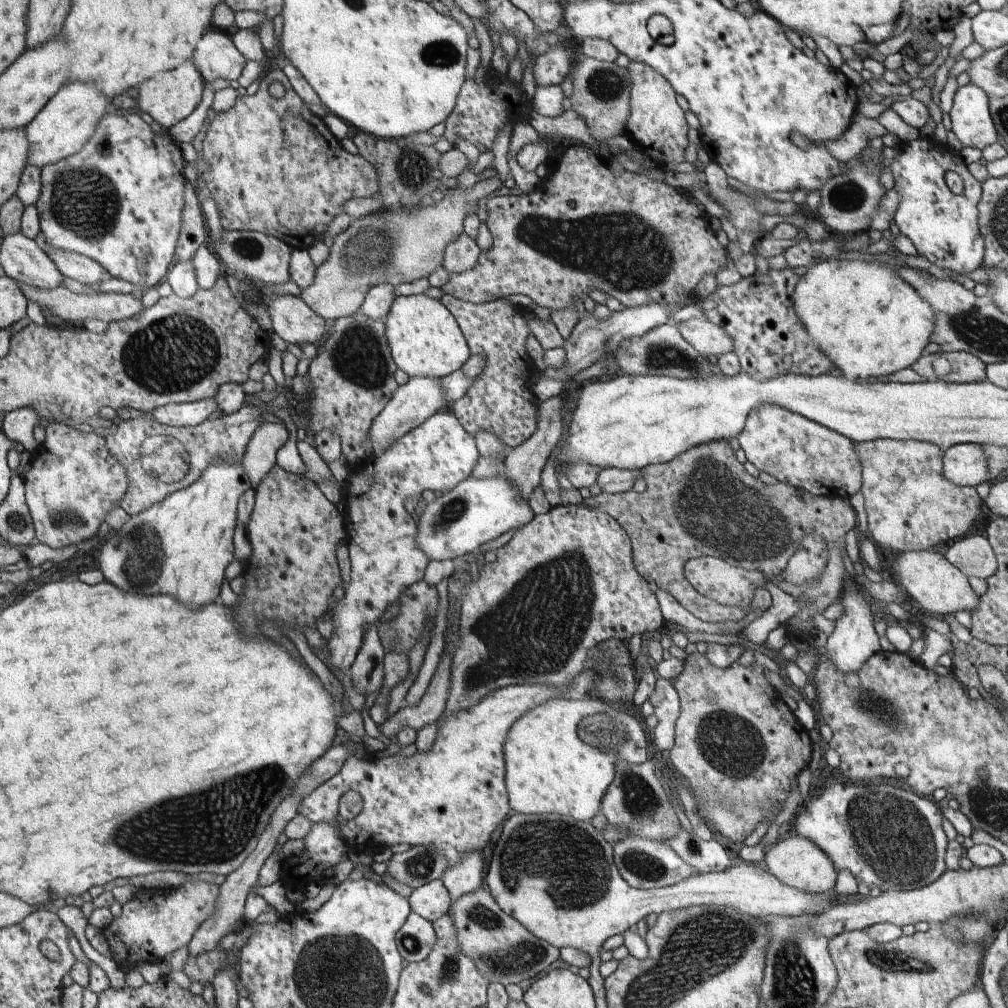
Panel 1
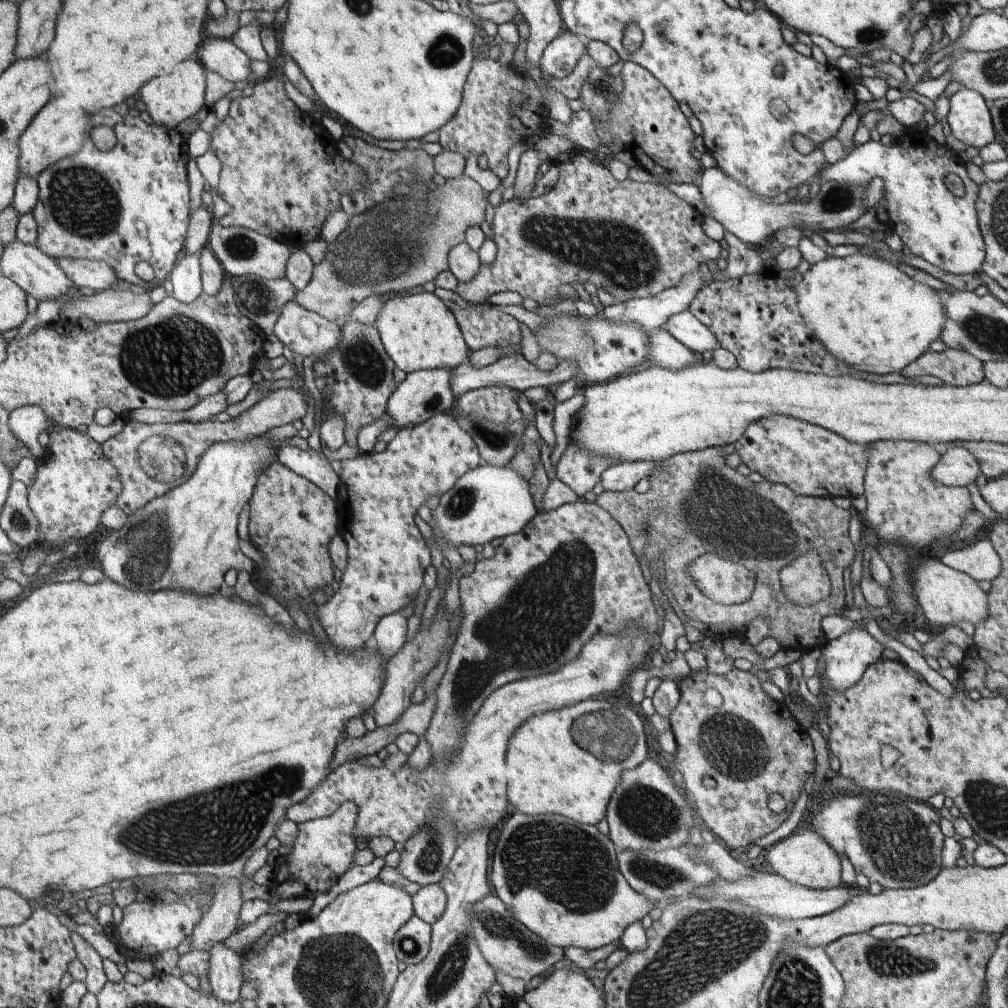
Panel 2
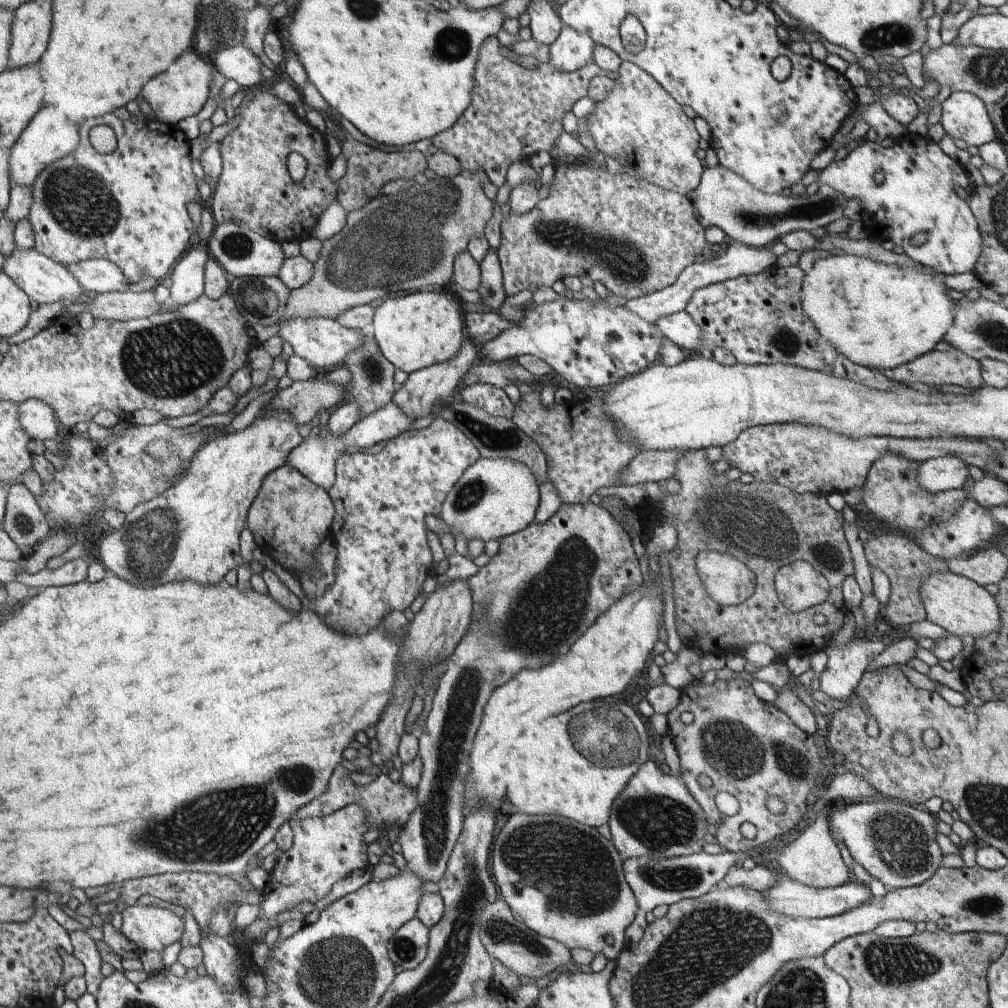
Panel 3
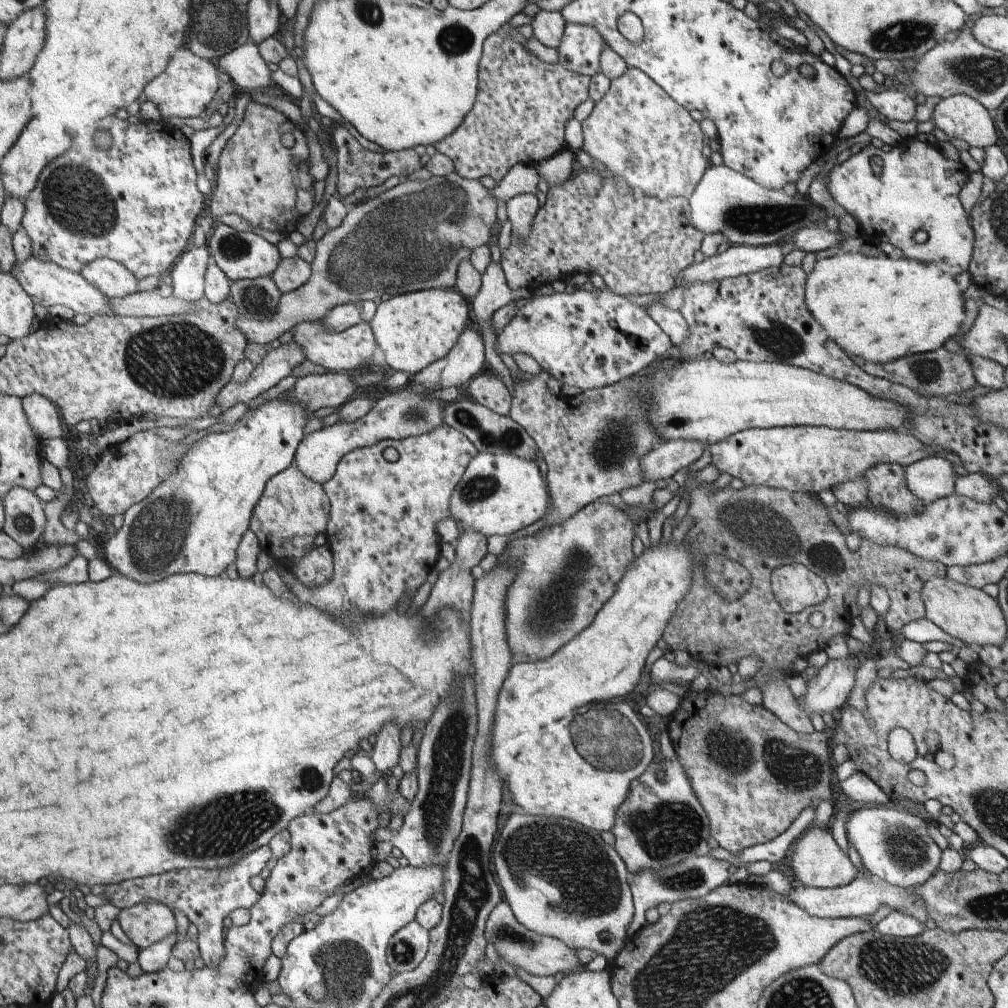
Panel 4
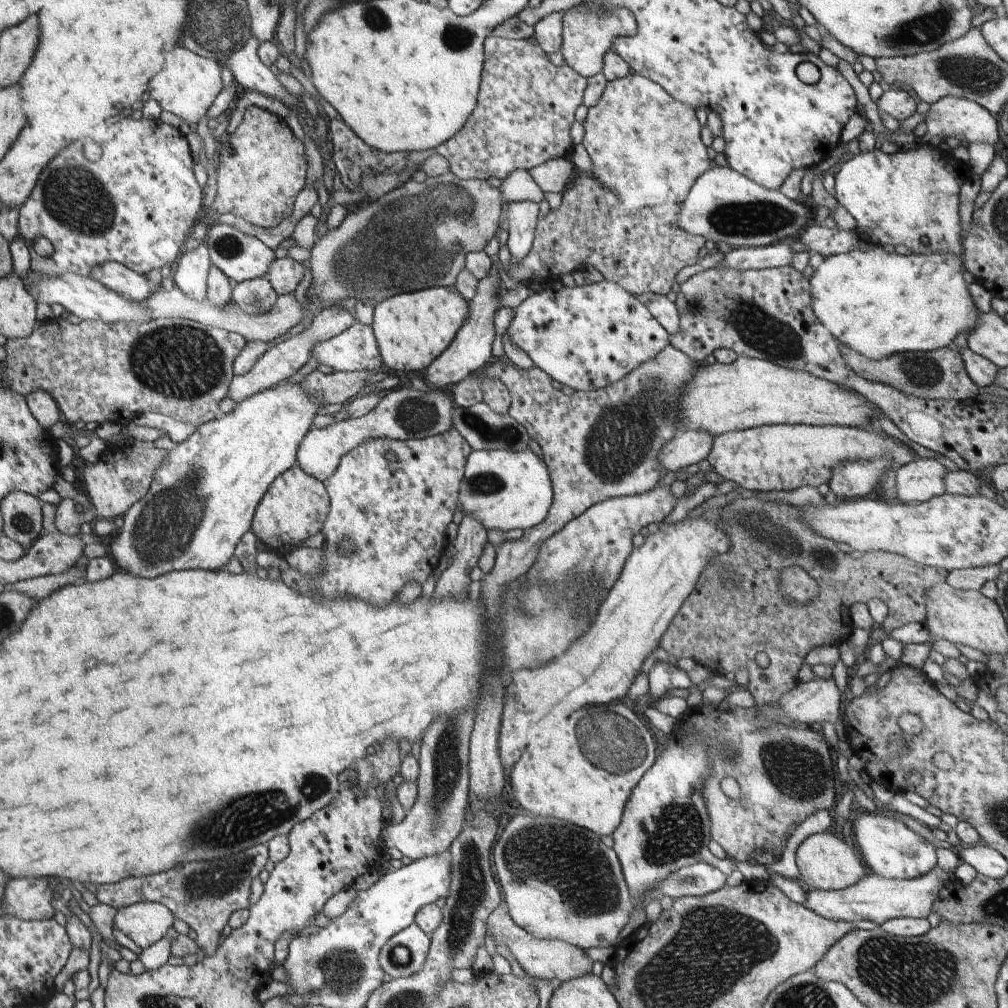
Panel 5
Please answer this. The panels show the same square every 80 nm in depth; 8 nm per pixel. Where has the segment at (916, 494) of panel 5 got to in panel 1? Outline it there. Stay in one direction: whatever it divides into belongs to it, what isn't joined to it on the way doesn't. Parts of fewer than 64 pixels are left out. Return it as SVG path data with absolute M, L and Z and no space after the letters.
M959 443L944 450L942 476L960 487L976 487L982 482L992 482L988 472L988 460L982 445Z

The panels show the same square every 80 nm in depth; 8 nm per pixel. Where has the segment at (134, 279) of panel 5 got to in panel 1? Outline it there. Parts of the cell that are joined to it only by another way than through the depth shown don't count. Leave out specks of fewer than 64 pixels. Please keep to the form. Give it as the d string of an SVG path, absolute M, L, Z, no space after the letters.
M46 242L44 246L49 251L49 258L65 278L72 278L86 286L98 286L102 280L110 278L106 268L86 256L68 250L58 250L54 246L48 246Z

